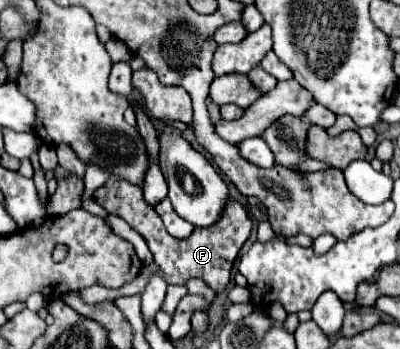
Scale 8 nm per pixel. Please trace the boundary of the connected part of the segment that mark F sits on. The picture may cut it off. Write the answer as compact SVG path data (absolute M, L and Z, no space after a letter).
M111 177L103 187L93 191L93 197L101 207L105 207L109 213L115 213L117 217L125 219L141 237L145 237L145 241L153 253L155 265L163 273L163 279L169 285L185 285L191 277L199 277L215 293L221 293L231 279L229 275L231 275L233 261L249 238L251 225L253 225L247 211L237 201L229 199L227 207L223 211L223 217L215 225L205 227L205 229L195 229L189 239L175 239L167 233L167 229L163 227L163 221L157 217L153 207L143 199L139 185L133 185L119 177Z

